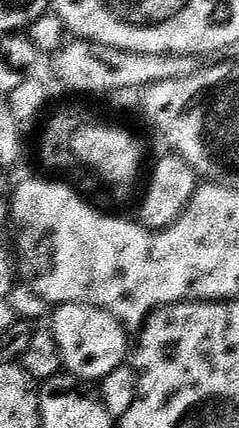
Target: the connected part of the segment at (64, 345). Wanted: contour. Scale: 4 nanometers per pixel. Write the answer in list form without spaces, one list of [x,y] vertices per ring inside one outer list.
[[[61,303],[52,315],[50,330],[62,353],[63,370],[81,381],[99,381],[125,366],[124,354],[129,354],[130,339],[126,329],[110,313],[81,303]]]

